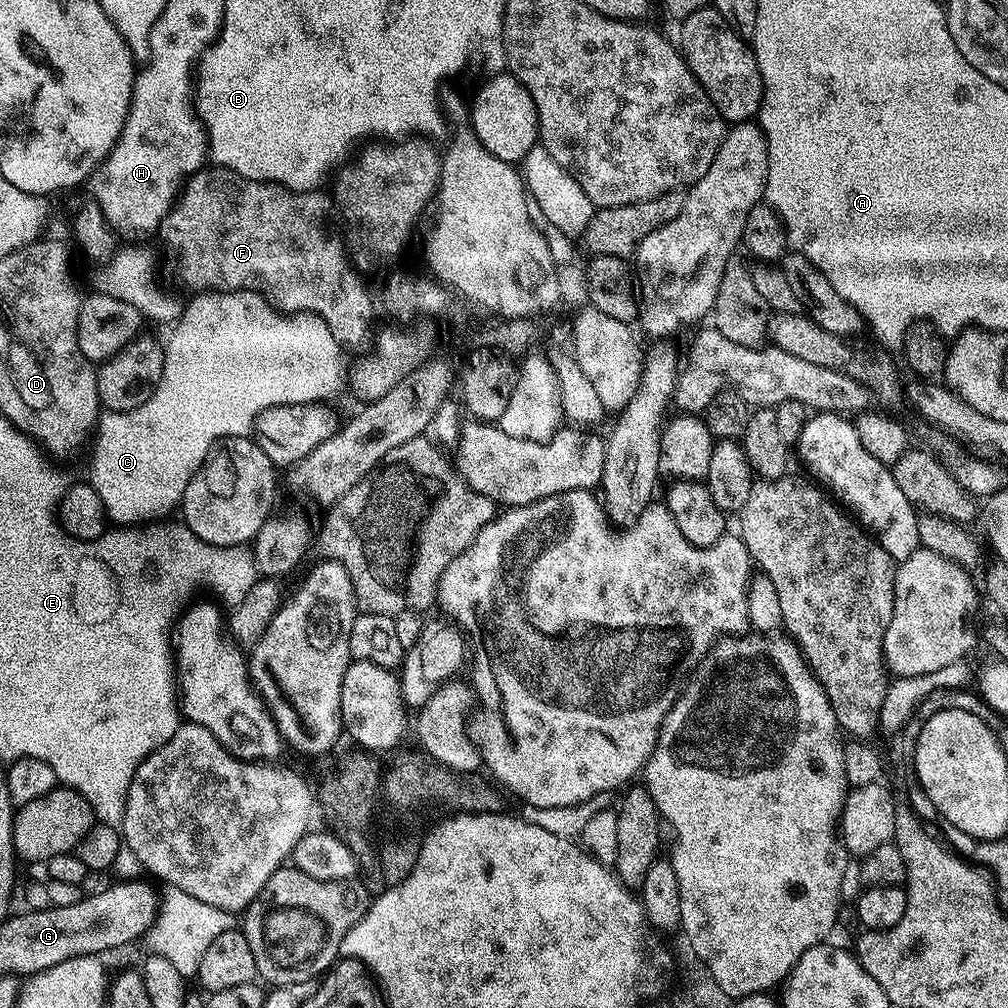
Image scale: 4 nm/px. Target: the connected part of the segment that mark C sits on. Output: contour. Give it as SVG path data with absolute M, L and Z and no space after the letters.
M209 291L207 293L196 294L191 297L192 301L185 303L183 305L183 312L175 323L171 325L168 340L164 344L164 365L162 366L162 378L158 382L158 386L154 390L154 394L150 394L150 398L146 398L146 402L142 402L142 406L138 406L134 410L129 412L108 412L106 418L101 419L96 425L96 430L94 433L94 444L96 440L96 450L92 454L92 477L90 477L90 483L92 489L98 494L98 498L102 498L104 503L104 510L107 519L111 521L113 525L116 526L140 526L143 525L143 520L156 520L159 516L164 516L167 514L171 508L179 509L181 507L184 495L186 494L186 486L190 486L192 481L192 475L198 471L204 465L205 460L208 458L208 453L212 451L213 448L217 447L221 442L226 440L231 440L234 436L248 436L249 433L253 431L256 427L256 419L258 418L260 412L270 408L272 406L282 406L283 404L310 404L321 399L320 395L323 392L330 392L339 388L340 383L345 383L346 380L346 364L344 368L344 355L346 355L345 349L340 345L339 342L334 338L334 334L330 334L330 326L326 326L326 322L318 315L313 312L293 312L291 314L285 315L285 313L272 307L269 301L265 300L264 297L260 296L256 292L214 292Z

